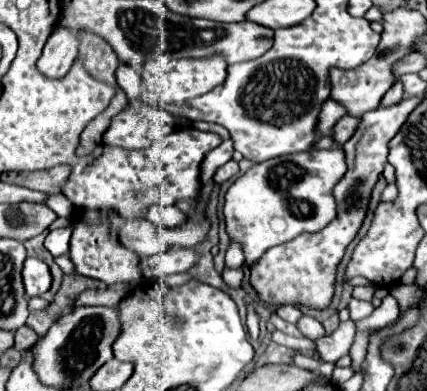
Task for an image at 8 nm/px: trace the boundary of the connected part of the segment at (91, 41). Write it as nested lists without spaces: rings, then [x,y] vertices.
[[[80,32],[80,58],[84,58],[86,68],[92,76],[110,82],[116,86],[114,80],[114,72],[118,66],[118,58],[116,52],[112,52],[110,44],[106,40],[102,40],[100,36],[88,34],[88,32]]]

